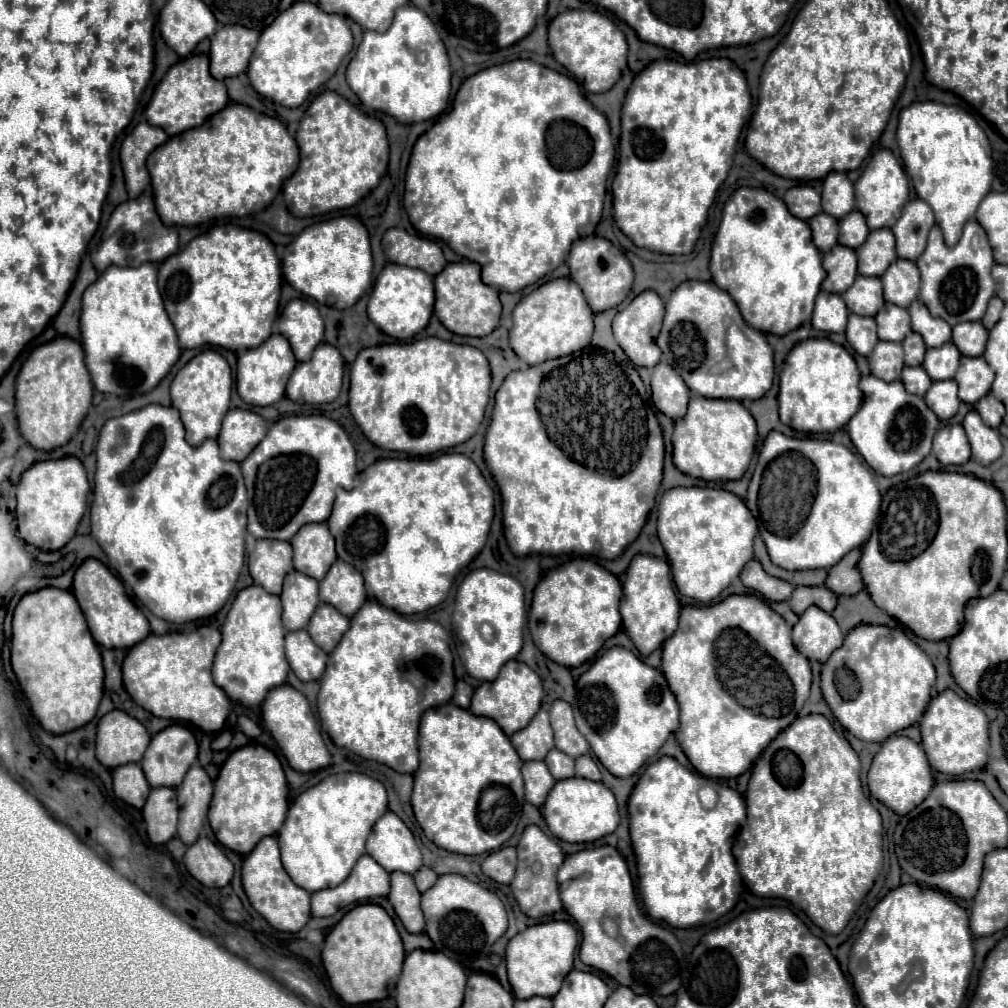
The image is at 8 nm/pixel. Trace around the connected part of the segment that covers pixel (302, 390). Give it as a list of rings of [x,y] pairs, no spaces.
[[[320,344],[308,364],[298,364],[288,380],[286,396],[300,404],[334,402],[342,388],[344,358],[330,344]]]

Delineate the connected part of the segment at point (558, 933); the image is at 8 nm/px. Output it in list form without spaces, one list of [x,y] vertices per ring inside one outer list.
[[[544,922],[516,934],[506,948],[508,980],[512,984],[514,996],[520,1000],[532,996],[552,998],[560,990],[566,974],[572,970],[576,946],[578,946],[578,932],[568,922]]]

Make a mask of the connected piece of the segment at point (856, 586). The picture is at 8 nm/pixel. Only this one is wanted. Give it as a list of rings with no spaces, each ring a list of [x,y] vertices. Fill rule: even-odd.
[[[856,548],[852,552],[848,552],[848,556],[844,556],[844,560],[840,560],[840,564],[836,564],[836,568],[828,570],[826,586],[834,594],[858,594],[864,588],[862,574],[858,570],[860,554],[862,552]]]

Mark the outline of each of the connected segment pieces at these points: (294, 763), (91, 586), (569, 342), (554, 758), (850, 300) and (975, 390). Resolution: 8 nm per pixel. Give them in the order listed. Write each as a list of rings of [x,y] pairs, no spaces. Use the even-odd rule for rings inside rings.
[[[290,684],[272,688],[272,692],[268,692],[262,704],[262,718],[272,738],[276,740],[278,748],[282,750],[284,758],[296,772],[314,772],[314,770],[330,766],[330,752],[326,758],[326,746],[322,742],[318,722],[310,710],[306,696],[300,694],[296,688],[292,688]]]
[[[94,558],[84,560],[84,564],[74,574],[72,594],[76,596],[88,628],[102,648],[132,648],[140,640],[144,640],[150,634],[150,624],[144,616],[144,612],[128,598],[124,584],[100,562]]]
[[[556,278],[528,296],[524,296],[512,312],[512,330],[510,330],[510,346],[520,360],[526,364],[540,364],[546,360],[554,360],[560,356],[574,354],[590,344],[594,324],[594,312],[588,308],[580,286],[572,278]]]
[[[552,748],[552,752],[548,752],[544,762],[548,764],[548,770],[552,772],[552,776],[556,780],[566,780],[566,778],[572,778],[576,774],[574,772],[574,758],[560,752],[558,748]]]
[[[856,276],[852,288],[848,288],[848,292],[844,292],[842,296],[848,304],[848,310],[858,316],[876,316],[876,312],[884,306],[880,278]]]
[[[964,356],[960,360],[960,368],[956,372],[956,384],[958,384],[958,396],[966,404],[976,404],[982,396],[990,392],[994,372],[986,364],[984,358],[968,358]]]

